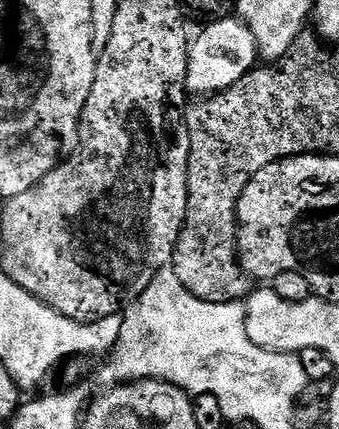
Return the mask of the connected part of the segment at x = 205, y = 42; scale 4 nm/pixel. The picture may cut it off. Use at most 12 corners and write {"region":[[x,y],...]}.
{"region":[[237,17],[204,24],[189,44],[185,90],[226,91],[259,63]]}

